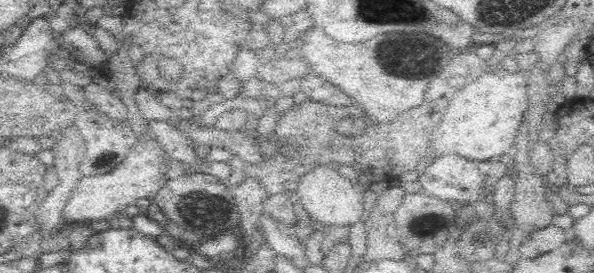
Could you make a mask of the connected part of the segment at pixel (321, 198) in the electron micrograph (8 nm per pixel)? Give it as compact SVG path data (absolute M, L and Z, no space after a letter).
M315 166L302 175L294 193L294 200L302 203L304 210L316 224L354 224L358 218L366 215L367 209L363 205L362 194L354 190L354 184L346 180L336 168Z

